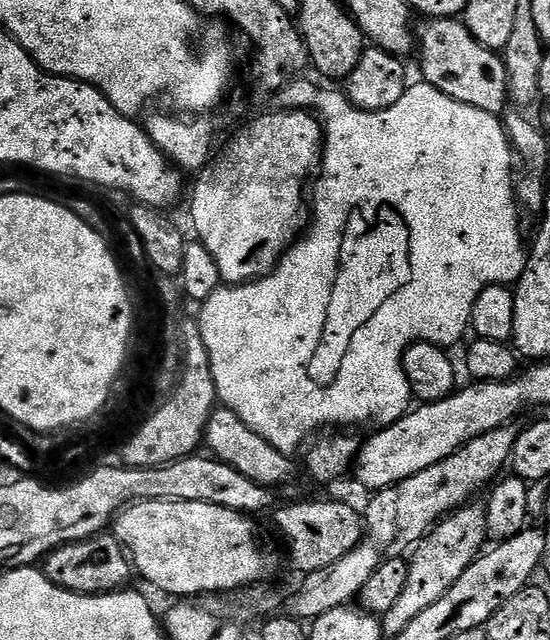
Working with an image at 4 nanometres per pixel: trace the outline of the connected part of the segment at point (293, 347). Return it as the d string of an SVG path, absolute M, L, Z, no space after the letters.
M297 80L291 81L281 91L280 97L283 107L313 108L324 123L324 145L320 169L312 182L312 213L308 218L308 229L263 278L219 286L216 293L201 303L202 315L197 315L196 321L208 348L212 376L218 389L218 402L225 409L236 412L236 416L240 416L240 420L244 420L244 424L248 424L248 428L255 430L261 438L268 440L268 444L280 452L293 455L294 450L303 449L317 426L354 428L350 426L357 422L375 422L375 427L381 428L401 421L412 406L410 381L408 376L404 376L402 367L404 352L414 342L430 342L433 346L443 348L456 345L465 336L466 330L468 334L471 329L470 317L476 296L480 296L480 292L489 286L510 286L528 261L528 246L522 243L522 222L518 219L520 207L516 197L516 159L499 115L460 104L424 80L418 80L415 86L414 83L407 85L404 96L400 96L392 108L380 112L357 110L341 89L321 90L310 82Z

